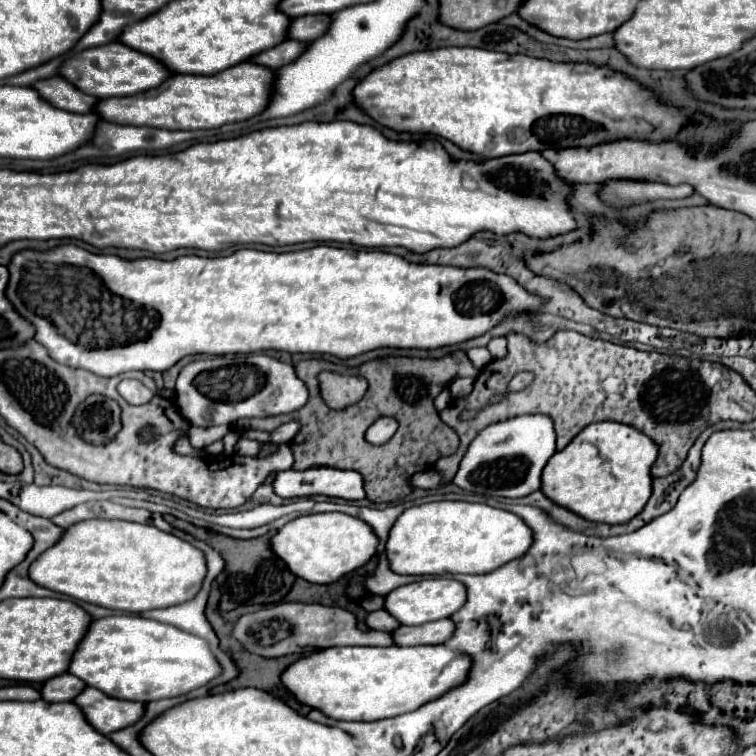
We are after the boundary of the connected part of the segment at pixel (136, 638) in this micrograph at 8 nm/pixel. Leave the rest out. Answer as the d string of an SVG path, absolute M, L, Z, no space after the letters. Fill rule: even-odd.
M110 615L92 621L68 671L110 697L150 703L188 695L220 677L224 669L202 637L146 617Z

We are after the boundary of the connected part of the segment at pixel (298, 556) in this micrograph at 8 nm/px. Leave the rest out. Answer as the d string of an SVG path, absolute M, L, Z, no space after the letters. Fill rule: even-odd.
M310 513L286 523L272 537L272 551L288 569L310 583L334 583L346 573L364 567L378 551L378 537L360 517L346 513Z

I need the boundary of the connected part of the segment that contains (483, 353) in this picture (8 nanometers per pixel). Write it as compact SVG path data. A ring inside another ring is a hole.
M474 347L474 349L468 351L468 359L474 363L476 369L482 369L492 361L492 355L486 347Z

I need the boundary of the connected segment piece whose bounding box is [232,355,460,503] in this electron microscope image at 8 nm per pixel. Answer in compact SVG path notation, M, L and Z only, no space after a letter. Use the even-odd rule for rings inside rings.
M446 355L440 359L418 359L418 357L380 357L376 361L370 361L368 365L364 365L364 375L368 381L368 391L364 395L364 405L356 405L356 411L350 409L330 409L322 397L320 397L320 389L318 389L318 379L316 375L324 369L330 369L330 365L326 365L326 359L302 359L294 365L298 377L302 377L302 381L306 383L308 391L310 391L310 401L294 411L294 413L286 413L282 417L264 417L264 419L240 419L236 421L232 427L238 429L258 429L258 431L274 431L278 429L282 423L288 423L292 419L300 419L302 429L300 433L290 441L290 449L294 453L294 469L310 469L310 467L336 467L336 469L352 469L358 471L364 479L364 491L366 491L366 499L370 499L372 503L392 503L392 501L400 501L404 499L412 487L408 485L410 477L418 471L430 469L436 459L446 457L450 453L454 453L458 449L458 435L454 429L450 429L446 423L442 423L438 419L436 407L434 407L434 397L444 389L444 385L452 383L458 377L460 371L460 361L454 355ZM382 415L394 417L400 427L394 433L394 437L384 443L384 445L372 445L366 443L364 433L366 429Z

